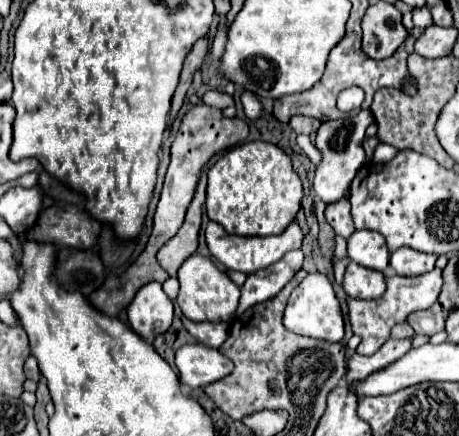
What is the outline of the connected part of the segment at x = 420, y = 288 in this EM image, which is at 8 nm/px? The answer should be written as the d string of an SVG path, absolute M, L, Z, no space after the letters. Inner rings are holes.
M432 269L420 277L400 277L400 275L388 275L386 277L386 291L382 297L372 299L372 301L360 301L360 299L346 299L348 303L348 319L352 325L352 331L362 337L362 343L358 345L360 355L372 355L376 353L388 339L390 339L390 329L396 323L406 321L406 317L414 311L428 309L432 303L436 303L438 293L442 287L442 271Z

